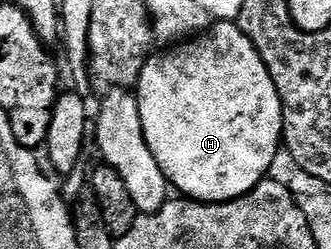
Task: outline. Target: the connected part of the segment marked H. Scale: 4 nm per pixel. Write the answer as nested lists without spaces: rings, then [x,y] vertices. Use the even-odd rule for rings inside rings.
[[[217,22],[206,28],[201,35],[178,42],[161,51],[165,52],[159,53],[158,56],[150,55],[146,59],[135,89],[139,118],[143,122],[143,138],[151,150],[151,154],[155,154],[155,162],[159,162],[159,170],[163,170],[163,174],[176,191],[177,188],[181,191],[178,193],[182,197],[199,200],[203,204],[225,204],[229,200],[237,200],[240,196],[246,196],[257,183],[268,177],[271,162],[274,161],[277,152],[283,148],[285,130],[279,90],[275,90],[275,82],[271,78],[271,74],[267,70],[263,58],[259,58],[259,50],[255,50],[251,38],[247,38],[247,34],[243,34],[243,30],[237,27],[236,23]]]

